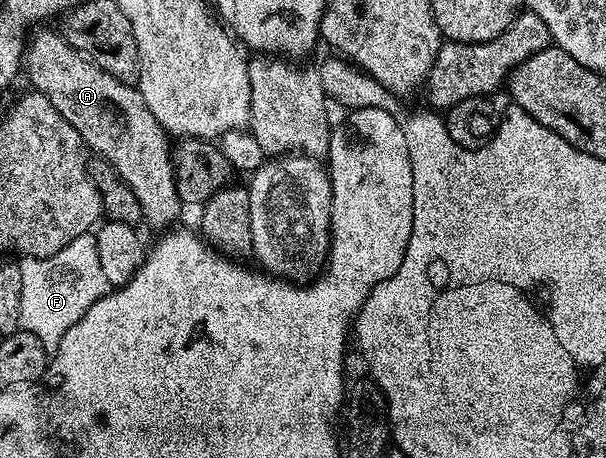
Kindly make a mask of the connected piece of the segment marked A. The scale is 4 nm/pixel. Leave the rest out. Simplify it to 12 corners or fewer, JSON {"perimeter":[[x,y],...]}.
{"perimeter":[[57,30],[22,69],[159,231],[182,202],[169,134],[136,85]]}

